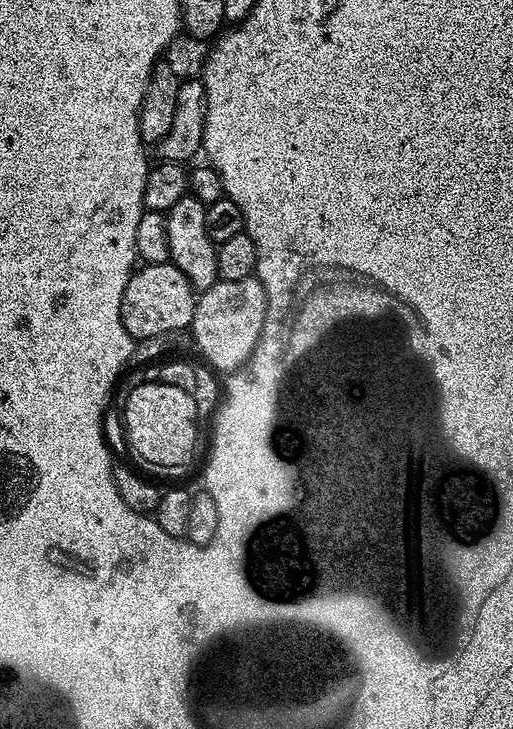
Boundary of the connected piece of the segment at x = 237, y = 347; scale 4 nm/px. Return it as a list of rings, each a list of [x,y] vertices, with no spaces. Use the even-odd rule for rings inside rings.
[[[255,275],[238,282],[219,279],[214,286],[199,293],[190,335],[197,350],[214,367],[221,368],[224,374],[231,374],[252,357],[252,351],[260,341],[267,309],[266,290]]]

